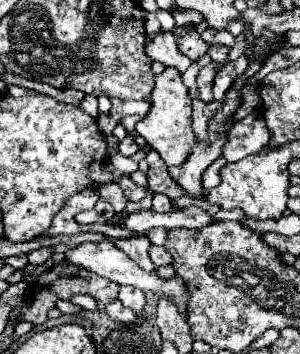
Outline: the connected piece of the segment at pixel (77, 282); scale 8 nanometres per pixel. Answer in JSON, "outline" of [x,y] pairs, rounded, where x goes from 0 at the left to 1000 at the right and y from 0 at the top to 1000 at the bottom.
{"outline":[[[190,746],[163,768],[150,768],[143,780],[130,780],[123,802],[110,808],[103,853],[77,876],[77,898],[97,904],[97,910],[117,910],[130,921],[130,915],[143,915],[157,904],[157,881],[170,870],[183,870],[190,847],[230,847],[250,831],[297,831],[297,836],[323,842],[337,859],[363,859],[370,847],[390,842],[390,825],[397,825],[397,808],[383,797],[370,797],[370,791],[350,791],[350,785],[337,785],[337,780],[297,768],[297,763],[257,757],[243,746],[230,746],[230,751]]]}

